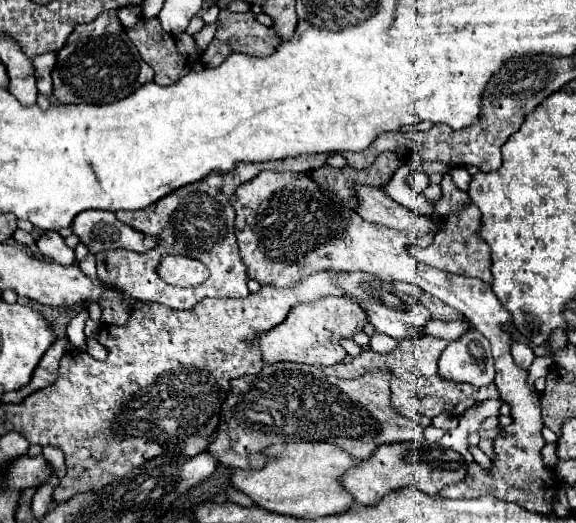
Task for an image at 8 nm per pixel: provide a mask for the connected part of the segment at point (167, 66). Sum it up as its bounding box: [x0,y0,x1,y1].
[126,18,190,84]

